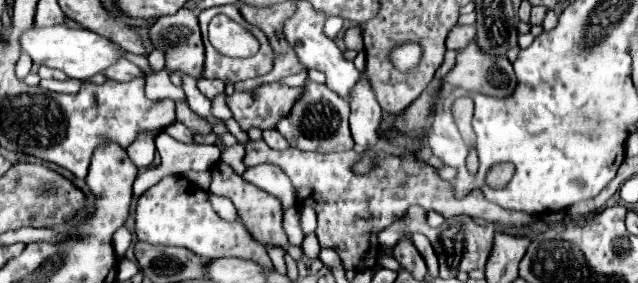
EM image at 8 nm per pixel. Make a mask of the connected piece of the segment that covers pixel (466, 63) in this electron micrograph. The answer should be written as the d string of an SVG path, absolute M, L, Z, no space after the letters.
M472 40L466 48L458 50L456 66L450 70L450 74L444 78L444 82L450 86L462 86L470 92L480 92L480 94L494 96L494 98L508 98L514 94L514 90L518 86L518 78L514 74L512 62L506 56L494 56L494 54L484 52L476 40Z

